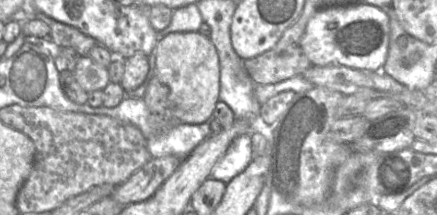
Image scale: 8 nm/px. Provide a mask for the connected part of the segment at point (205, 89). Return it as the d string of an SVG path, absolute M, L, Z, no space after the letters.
M172 32L160 37L153 51L154 76L168 86L169 103L176 121L184 124L208 122L219 101L220 65L210 38L196 32Z

